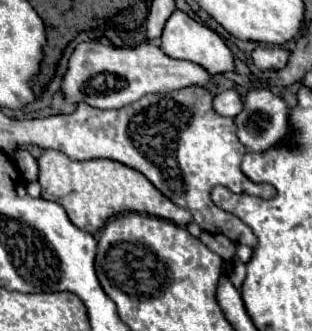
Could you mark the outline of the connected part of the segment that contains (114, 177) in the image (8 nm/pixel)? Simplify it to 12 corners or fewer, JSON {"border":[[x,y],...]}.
{"border":[[42,151],[42,197],[96,233],[122,211],[176,225],[192,215],[140,171]]}

